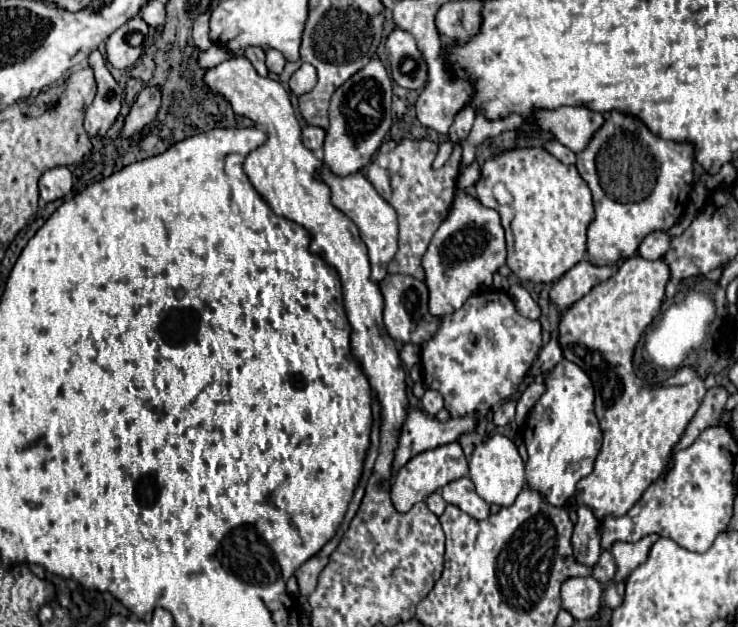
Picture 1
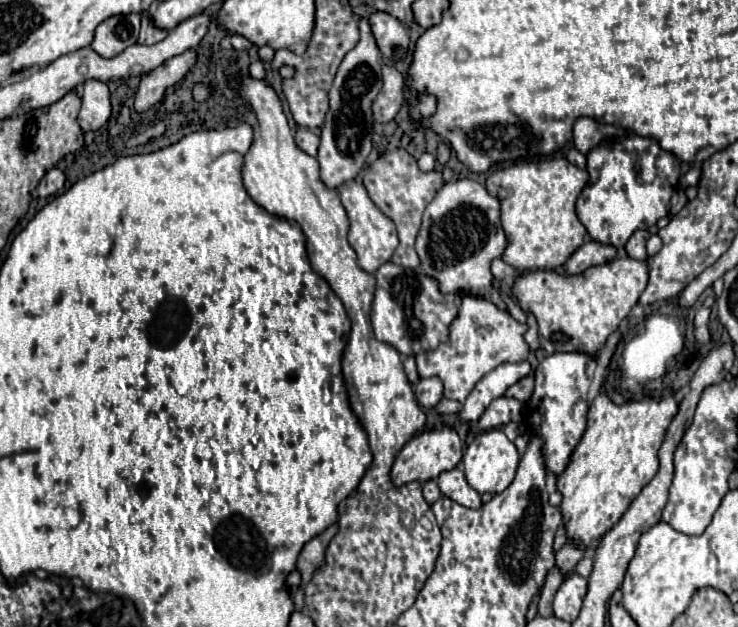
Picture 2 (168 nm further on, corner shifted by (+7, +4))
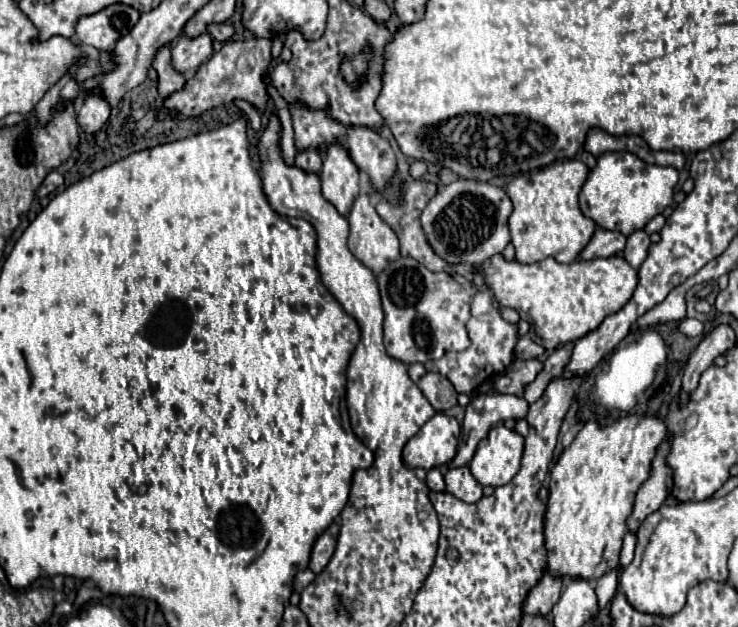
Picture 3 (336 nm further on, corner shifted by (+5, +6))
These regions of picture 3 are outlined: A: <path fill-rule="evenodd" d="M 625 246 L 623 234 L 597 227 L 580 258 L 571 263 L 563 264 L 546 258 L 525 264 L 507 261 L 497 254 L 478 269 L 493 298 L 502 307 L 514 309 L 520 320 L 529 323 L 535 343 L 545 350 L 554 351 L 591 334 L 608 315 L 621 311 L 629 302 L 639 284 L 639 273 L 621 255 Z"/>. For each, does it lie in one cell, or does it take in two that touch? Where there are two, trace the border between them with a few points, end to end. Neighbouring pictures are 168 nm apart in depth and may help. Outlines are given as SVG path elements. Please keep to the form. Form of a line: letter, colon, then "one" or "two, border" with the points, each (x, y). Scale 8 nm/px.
A: two, border (620, 255), (615, 253), (608, 257), (580, 258)

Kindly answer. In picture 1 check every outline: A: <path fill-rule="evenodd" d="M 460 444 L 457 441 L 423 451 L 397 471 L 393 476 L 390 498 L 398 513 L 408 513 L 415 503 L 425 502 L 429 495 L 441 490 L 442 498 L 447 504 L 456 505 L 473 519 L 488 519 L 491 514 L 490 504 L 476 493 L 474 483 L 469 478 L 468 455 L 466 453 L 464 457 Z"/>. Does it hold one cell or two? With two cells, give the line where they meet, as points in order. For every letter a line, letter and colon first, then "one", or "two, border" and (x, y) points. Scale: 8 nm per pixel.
A: two, border (468, 476), (465, 475), (451, 480), (440, 489)

